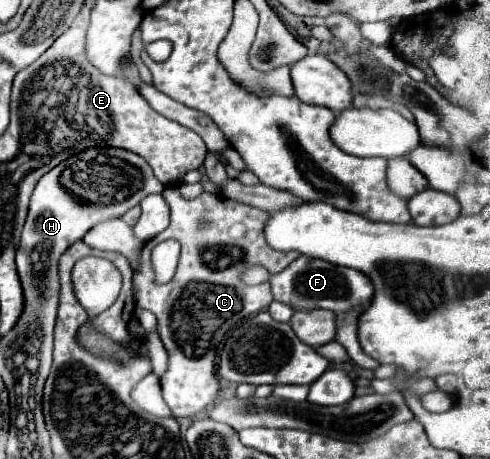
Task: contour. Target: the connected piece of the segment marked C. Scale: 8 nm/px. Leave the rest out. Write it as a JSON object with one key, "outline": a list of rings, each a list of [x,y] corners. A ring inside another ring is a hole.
{"outline":[[[166,187],[162,191],[166,203],[170,205],[170,225],[166,231],[150,239],[142,251],[142,267],[134,273],[134,299],[142,309],[152,311],[158,317],[158,335],[168,351],[168,371],[162,375],[162,397],[166,405],[172,411],[172,417],[194,417],[196,413],[204,411],[208,405],[212,405],[220,391],[220,381],[214,375],[216,373],[216,353],[218,345],[222,343],[224,335],[230,327],[236,325],[236,321],[256,315],[258,311],[266,309],[272,303],[270,283],[260,285],[246,285],[242,281],[242,273],[248,267],[260,265],[270,275],[284,271],[294,259],[300,257],[296,251],[276,251],[268,247],[264,239],[264,225],[268,221],[268,213],[260,211],[256,207],[248,207],[238,201],[228,201],[226,197],[220,197],[216,193],[202,193],[196,199],[184,199],[178,191],[178,187]],[[164,239],[176,239],[182,245],[180,261],[176,275],[170,283],[154,283],[154,269],[152,269],[152,249],[164,241]]]}

